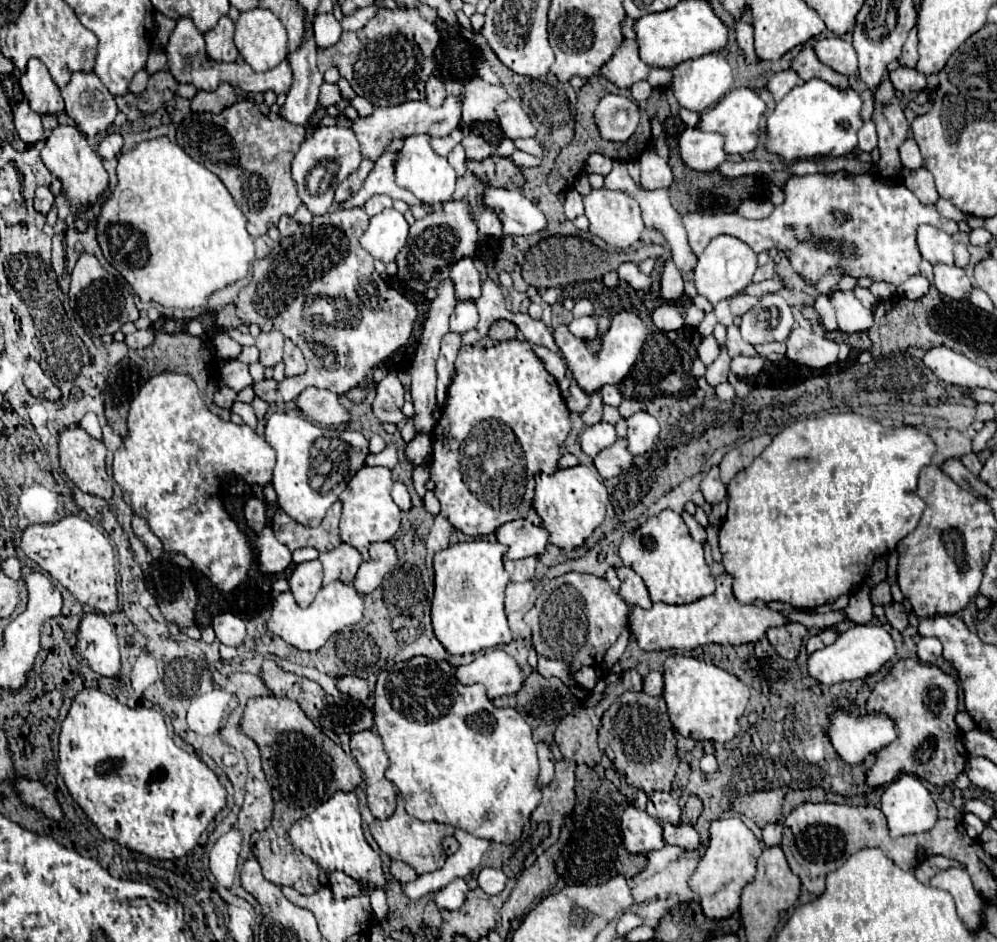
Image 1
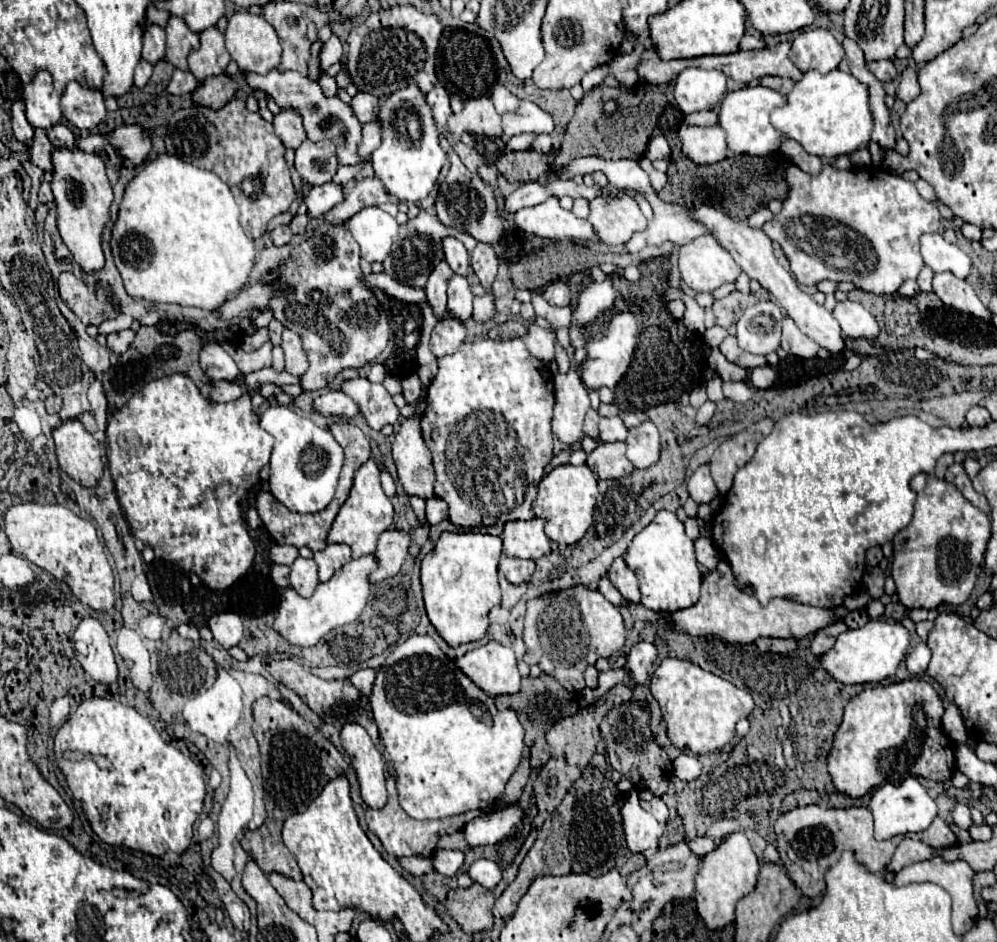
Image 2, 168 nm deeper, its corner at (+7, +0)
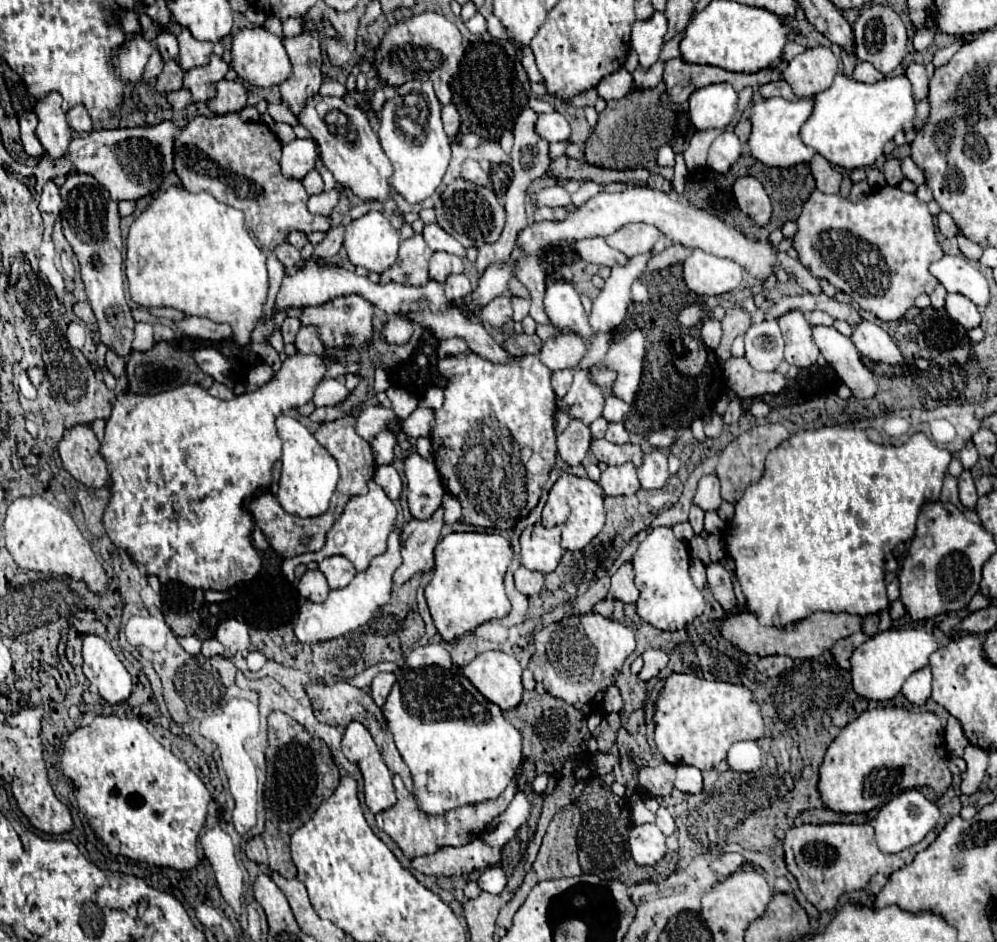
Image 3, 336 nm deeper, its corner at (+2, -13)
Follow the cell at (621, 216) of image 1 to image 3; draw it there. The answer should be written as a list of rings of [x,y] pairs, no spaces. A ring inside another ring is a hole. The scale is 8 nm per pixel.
[[[627,224],[621,230],[617,230],[615,234],[607,236],[607,244],[615,246],[617,250],[623,250],[623,254],[637,256],[643,252],[653,250],[655,242],[659,240],[661,232],[655,226],[649,224]]]

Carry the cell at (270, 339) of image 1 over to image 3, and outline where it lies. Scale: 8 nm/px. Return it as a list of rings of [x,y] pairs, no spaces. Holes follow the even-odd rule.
[[[285,318],[283,326],[281,326],[281,332],[283,332],[283,340],[285,340],[285,344],[295,342],[295,336],[297,336],[299,328],[301,328],[301,320],[299,320],[299,318]]]

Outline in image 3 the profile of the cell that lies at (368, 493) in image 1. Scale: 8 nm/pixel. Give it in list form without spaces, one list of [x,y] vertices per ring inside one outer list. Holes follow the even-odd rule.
[[[373,480],[369,482],[369,492],[363,496],[353,496],[349,498],[349,502],[345,504],[343,514],[337,518],[337,522],[331,526],[331,530],[327,532],[327,542],[325,546],[315,553],[305,553],[300,556],[295,556],[283,562],[283,574],[287,580],[295,580],[293,570],[297,564],[308,564],[309,562],[321,562],[327,556],[335,556],[341,554],[345,558],[351,560],[351,564],[355,566],[357,572],[363,572],[369,568],[371,558],[383,554],[387,550],[387,536],[395,526],[395,506],[393,502],[387,498],[387,494],[383,492],[381,486],[377,486]]]

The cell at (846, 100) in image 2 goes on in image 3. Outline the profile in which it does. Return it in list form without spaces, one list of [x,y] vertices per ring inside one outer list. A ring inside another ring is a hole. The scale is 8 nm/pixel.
[[[837,74],[833,84],[815,96],[815,110],[801,130],[803,142],[815,148],[833,166],[855,170],[867,168],[883,154],[883,146],[903,130],[909,132],[915,120],[915,98],[911,82],[905,74],[887,76],[875,84],[855,82],[845,74]]]

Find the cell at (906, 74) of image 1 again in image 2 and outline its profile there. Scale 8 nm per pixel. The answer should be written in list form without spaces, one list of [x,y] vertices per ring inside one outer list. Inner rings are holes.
[[[872,61],[872,63],[868,63],[868,69],[884,83],[890,83],[898,77],[898,71],[892,61]]]

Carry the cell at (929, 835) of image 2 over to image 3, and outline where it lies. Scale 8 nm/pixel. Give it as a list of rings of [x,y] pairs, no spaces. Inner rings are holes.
[[[803,824],[791,828],[785,836],[785,842],[793,848],[801,872],[815,886],[819,894],[817,908],[823,912],[823,910],[833,910],[843,894],[865,888],[865,884],[873,874],[881,872],[889,876],[891,872],[909,864],[917,852],[925,850],[935,840],[935,836],[937,836],[935,832],[929,832],[919,844],[899,854],[883,854],[875,844],[871,824]]]

